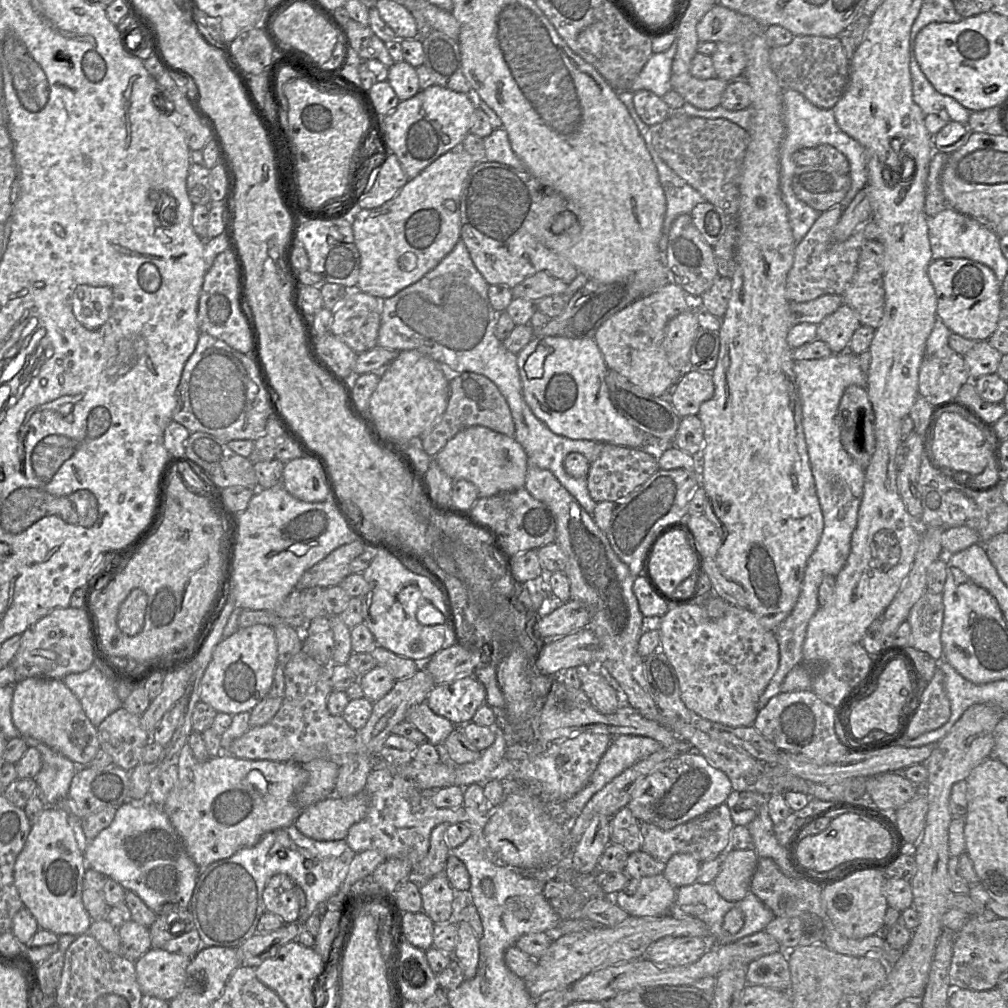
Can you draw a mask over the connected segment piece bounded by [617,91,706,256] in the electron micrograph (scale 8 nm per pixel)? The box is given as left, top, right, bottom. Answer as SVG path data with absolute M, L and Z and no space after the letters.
M631 91L617 92L619 100L626 106L631 118L635 122L646 148L657 169L660 184L666 198L666 212L662 226L659 249L662 255L668 246L668 236L673 221L682 214L690 214L693 208L706 202L706 199L693 187L680 178L657 154L651 139L649 126L646 125L637 114L633 105L633 94Z

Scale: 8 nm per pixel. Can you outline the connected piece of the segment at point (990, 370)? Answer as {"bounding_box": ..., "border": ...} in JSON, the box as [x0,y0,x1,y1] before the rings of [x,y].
{"bounding_box":[963,340,1002,380],"border":[[[987,340],[976,341],[975,345],[963,355],[971,380],[996,373],[1001,357],[1002,354]]]}

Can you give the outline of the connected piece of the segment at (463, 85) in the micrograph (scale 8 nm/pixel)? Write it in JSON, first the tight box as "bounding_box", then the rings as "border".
{"bounding_box":[422,29,472,95],"border":[[[433,29],[429,36],[422,40],[422,44],[424,50],[424,65],[433,75],[435,84],[459,93],[472,95],[472,88],[462,71],[458,41],[451,39],[443,32]]]}

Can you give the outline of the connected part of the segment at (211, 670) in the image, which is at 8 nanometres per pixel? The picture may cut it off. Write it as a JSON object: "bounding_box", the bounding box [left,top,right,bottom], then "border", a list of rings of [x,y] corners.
{"bounding_box":[200,624,278,716],"border":[[[256,624],[238,628],[214,648],[200,682],[200,701],[209,704],[217,712],[232,716],[250,712],[268,695],[277,663],[278,650],[273,627]]]}

